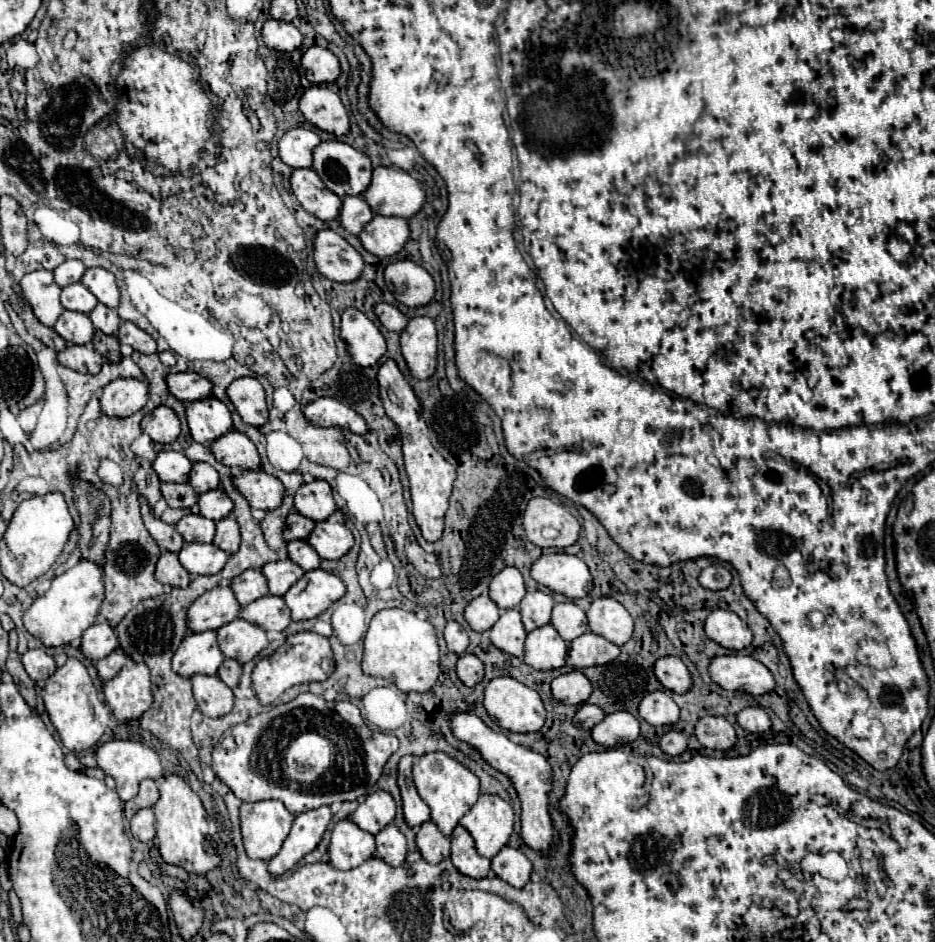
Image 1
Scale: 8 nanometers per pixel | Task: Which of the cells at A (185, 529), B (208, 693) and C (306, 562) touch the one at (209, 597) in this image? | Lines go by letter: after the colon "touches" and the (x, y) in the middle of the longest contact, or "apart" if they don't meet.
A: apart
B: apart
C: apart

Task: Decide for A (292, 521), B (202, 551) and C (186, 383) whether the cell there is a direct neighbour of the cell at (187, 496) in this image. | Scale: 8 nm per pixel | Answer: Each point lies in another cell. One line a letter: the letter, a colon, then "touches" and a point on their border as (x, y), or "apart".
A: apart
B: apart
C: apart

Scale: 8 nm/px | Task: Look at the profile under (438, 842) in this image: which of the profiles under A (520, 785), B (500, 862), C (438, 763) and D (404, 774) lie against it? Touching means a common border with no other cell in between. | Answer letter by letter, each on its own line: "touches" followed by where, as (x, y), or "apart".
A: apart
B: apart
C: touches (438, 828)
D: touches (422, 823)

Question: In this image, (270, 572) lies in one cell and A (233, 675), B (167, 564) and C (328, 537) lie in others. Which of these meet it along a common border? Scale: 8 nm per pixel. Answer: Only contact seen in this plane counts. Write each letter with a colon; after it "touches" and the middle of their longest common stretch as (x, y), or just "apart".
A: apart
B: apart
C: apart

